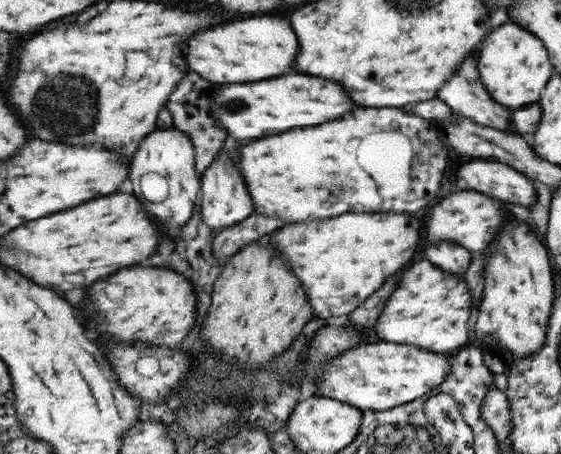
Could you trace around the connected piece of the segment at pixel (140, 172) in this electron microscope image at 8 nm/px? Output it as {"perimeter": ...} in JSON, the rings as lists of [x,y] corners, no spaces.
{"perimeter":[[[156,129],[140,144],[131,160],[133,193],[142,200],[164,237],[175,241],[200,203],[201,174],[195,164],[195,145],[180,129]]]}

